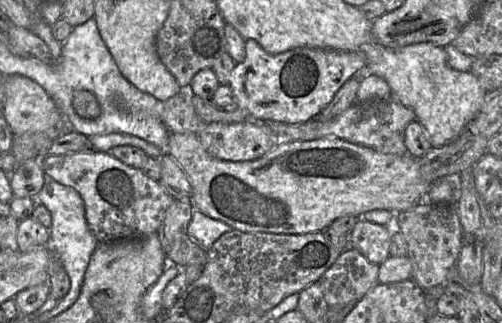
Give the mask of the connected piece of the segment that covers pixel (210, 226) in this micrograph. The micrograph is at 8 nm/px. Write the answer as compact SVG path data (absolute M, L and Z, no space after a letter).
M194 210L186 234L203 249L209 249L222 234L231 230L232 227L223 221Z

